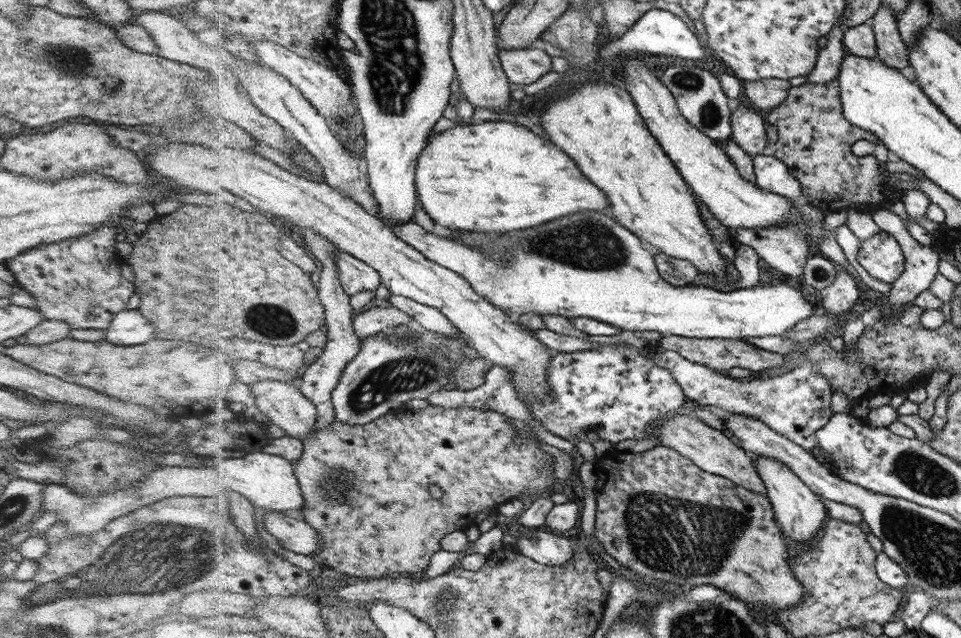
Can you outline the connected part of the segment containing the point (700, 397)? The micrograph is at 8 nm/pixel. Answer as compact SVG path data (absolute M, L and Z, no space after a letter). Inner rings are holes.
M639 349L639 351L643 355L652 357L659 367L669 369L677 379L678 385L681 386L686 396L689 396L692 401L700 405L708 405L710 408L722 413L732 412L757 418L776 432L782 433L786 438L802 445L802 448L805 448L807 451L817 447L816 432L820 431L834 415L832 411L832 398L834 396L832 385L829 383L829 380L826 380L819 373L819 366L816 363L804 363L799 367L790 368L783 375L776 377L762 376L751 381L739 382L727 376L727 374L714 372L706 365L686 360L686 357L680 356L680 354L670 349L661 349L660 352L654 352L654 354L647 354L643 349Z

